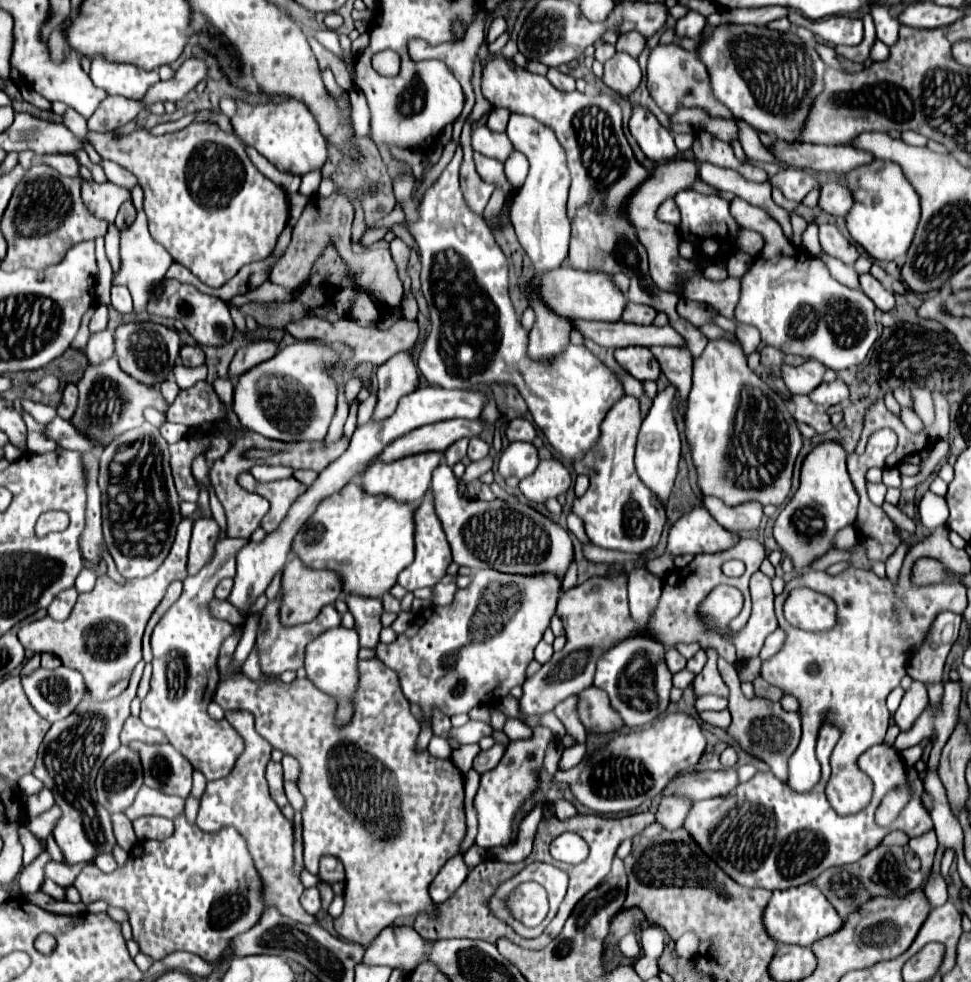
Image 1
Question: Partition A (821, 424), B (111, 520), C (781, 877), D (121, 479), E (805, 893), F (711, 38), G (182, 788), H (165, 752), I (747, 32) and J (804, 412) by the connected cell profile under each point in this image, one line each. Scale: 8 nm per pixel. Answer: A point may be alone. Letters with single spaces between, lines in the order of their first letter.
A J
B D
C
E
F I
G H

